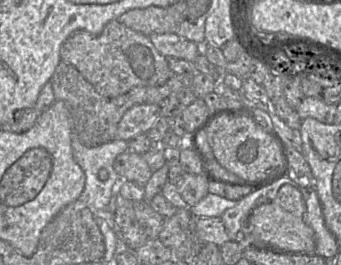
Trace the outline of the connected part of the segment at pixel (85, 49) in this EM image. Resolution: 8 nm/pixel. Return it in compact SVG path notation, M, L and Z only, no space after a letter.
M111 20L99 34L75 31L62 43L61 61L74 66L95 90L105 97L122 95L134 87L159 86L172 75L167 58L151 42L149 36L135 31L118 20Z

